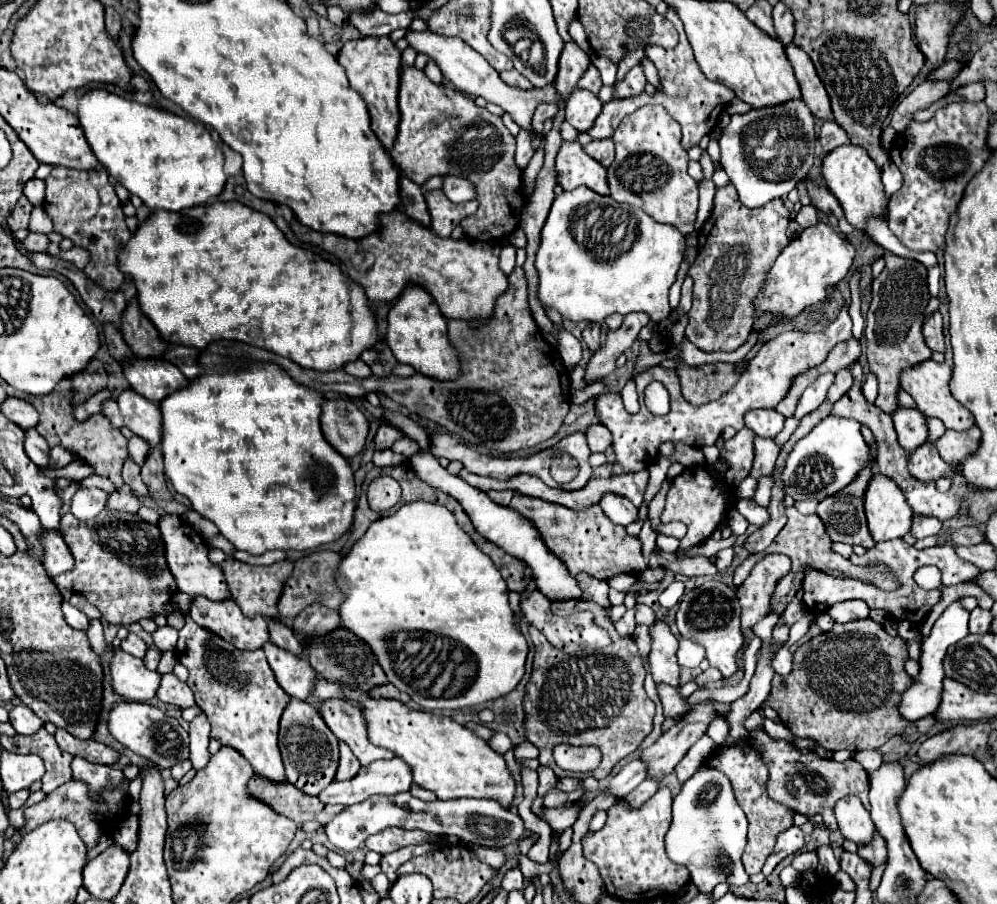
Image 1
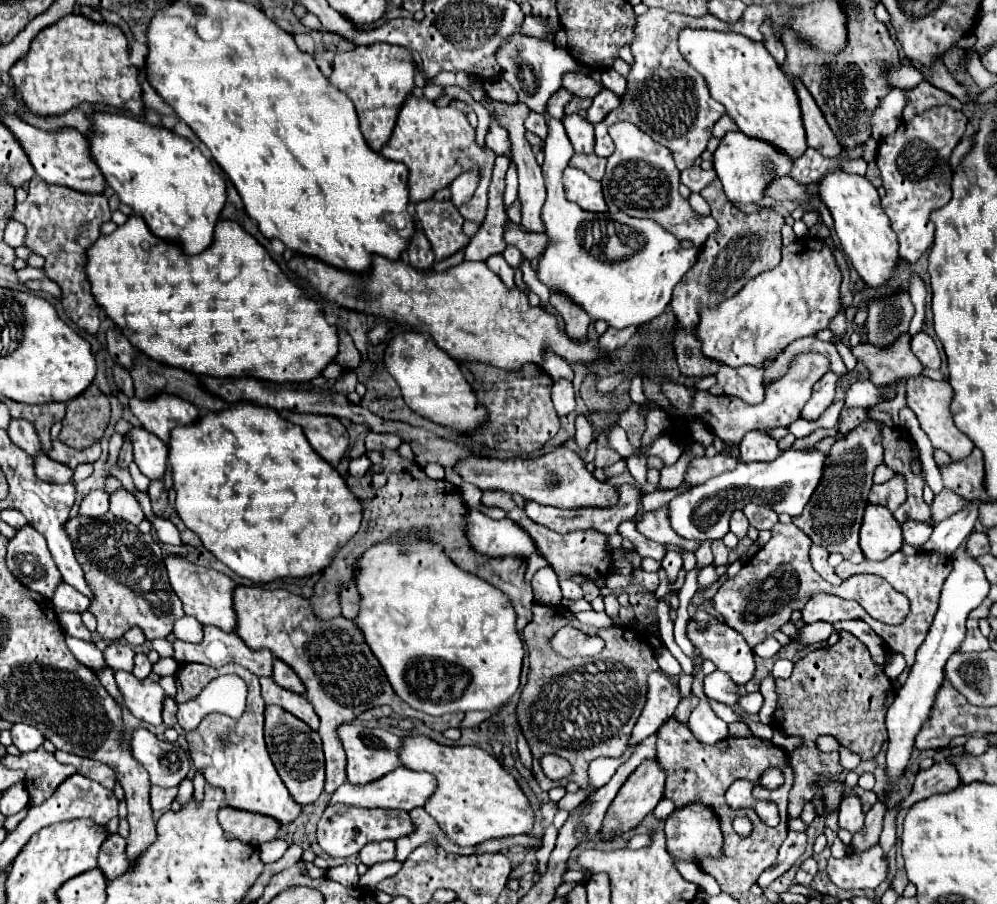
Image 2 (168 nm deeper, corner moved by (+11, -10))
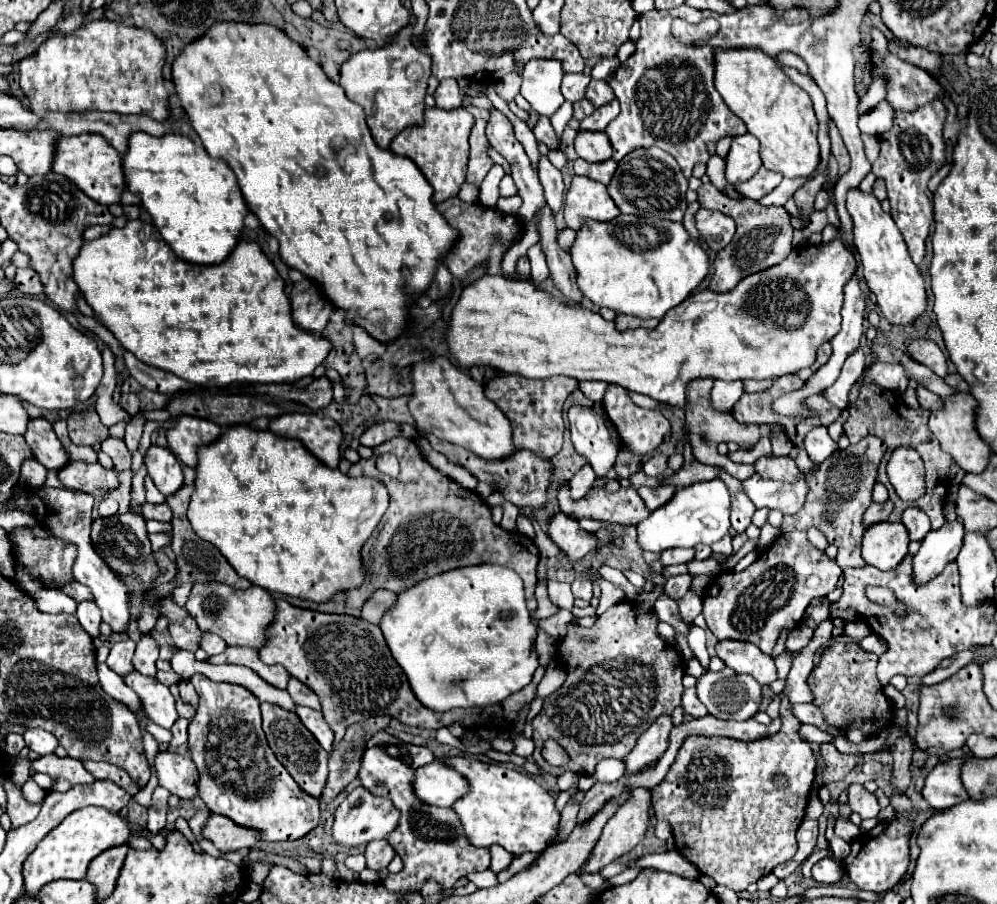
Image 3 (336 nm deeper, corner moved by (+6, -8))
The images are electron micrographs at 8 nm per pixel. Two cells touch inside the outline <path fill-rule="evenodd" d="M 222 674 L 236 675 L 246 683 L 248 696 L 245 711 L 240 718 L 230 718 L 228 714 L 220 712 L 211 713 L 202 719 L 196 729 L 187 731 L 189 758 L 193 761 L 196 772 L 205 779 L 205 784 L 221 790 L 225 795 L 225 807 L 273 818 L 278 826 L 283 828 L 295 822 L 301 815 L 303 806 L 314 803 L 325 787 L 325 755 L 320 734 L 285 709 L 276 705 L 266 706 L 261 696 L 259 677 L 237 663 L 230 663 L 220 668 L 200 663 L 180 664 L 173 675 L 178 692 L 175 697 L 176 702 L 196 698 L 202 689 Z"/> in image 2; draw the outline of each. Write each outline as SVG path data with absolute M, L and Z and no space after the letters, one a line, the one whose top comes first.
M183 663L173 675L178 692L175 700L184 702L196 698L202 689L222 674L236 675L246 683L248 696L245 711L240 718L230 718L228 714L220 712L211 713L202 719L196 729L187 731L189 758L193 761L196 772L205 779L205 784L221 790L225 795L225 807L273 818L278 826L283 828L299 818L303 806L296 803L290 795L268 754L264 738L266 702L261 696L259 677L237 663L230 663L220 668L200 663Z
M276 705L266 706L264 718L265 745L282 782L296 803L302 806L314 803L325 787L325 755L320 734Z

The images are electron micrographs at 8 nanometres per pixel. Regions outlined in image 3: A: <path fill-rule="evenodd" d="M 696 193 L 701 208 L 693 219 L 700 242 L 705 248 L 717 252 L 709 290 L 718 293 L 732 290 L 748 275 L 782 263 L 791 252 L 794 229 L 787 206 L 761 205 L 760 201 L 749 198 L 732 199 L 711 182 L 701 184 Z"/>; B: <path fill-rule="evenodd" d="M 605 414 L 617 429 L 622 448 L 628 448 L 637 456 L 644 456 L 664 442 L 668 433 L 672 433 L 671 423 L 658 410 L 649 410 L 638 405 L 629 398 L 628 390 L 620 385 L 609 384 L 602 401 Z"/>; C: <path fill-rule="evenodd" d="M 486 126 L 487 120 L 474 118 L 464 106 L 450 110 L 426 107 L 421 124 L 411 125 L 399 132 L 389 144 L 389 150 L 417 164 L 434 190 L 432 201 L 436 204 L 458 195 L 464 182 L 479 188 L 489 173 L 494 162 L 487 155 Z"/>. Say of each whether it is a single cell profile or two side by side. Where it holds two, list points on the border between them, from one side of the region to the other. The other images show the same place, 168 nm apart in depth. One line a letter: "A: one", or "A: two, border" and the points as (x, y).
A: two, border (701, 207), (720, 210), (730, 216), (735, 222), (735, 231), (730, 240), (717, 252)
B: one
C: two, border (474, 118), (468, 136), (469, 153), (467, 157), (467, 170), (465, 172), (466, 181)

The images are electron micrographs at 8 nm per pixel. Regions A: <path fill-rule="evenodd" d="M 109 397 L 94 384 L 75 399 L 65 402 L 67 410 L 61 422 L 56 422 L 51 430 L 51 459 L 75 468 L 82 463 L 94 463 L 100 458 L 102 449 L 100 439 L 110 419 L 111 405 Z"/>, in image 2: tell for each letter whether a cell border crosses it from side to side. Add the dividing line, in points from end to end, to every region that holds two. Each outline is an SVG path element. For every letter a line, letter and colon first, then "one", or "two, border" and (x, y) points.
A: two, border (61, 422), (57, 433), (62, 443), (82, 449), (98, 442)

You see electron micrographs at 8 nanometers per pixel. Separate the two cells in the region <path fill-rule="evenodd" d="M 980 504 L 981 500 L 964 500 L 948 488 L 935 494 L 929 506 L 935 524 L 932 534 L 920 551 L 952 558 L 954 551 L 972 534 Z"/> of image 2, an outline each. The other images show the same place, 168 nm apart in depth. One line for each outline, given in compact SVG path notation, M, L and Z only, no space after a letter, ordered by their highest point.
M948 488L942 489L941 493L935 494L935 498L931 503L930 512L935 524L945 521L948 517L955 515L959 511L963 511L967 506L967 500L961 495L955 493Z
M967 500L967 506L963 511L934 524L932 534L921 546L920 551L952 558L954 551L972 534L975 520L979 516L980 504L981 500Z

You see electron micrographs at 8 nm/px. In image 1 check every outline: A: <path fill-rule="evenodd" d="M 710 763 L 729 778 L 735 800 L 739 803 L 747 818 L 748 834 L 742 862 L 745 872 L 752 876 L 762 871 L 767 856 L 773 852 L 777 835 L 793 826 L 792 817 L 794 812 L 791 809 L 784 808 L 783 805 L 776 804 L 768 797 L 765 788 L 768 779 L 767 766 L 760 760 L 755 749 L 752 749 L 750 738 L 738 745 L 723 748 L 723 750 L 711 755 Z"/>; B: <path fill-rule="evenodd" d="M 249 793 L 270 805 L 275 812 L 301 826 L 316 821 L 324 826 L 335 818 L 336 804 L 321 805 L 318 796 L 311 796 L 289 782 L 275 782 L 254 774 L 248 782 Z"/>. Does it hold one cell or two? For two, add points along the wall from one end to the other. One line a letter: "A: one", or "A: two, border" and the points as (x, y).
A: one
B: one

